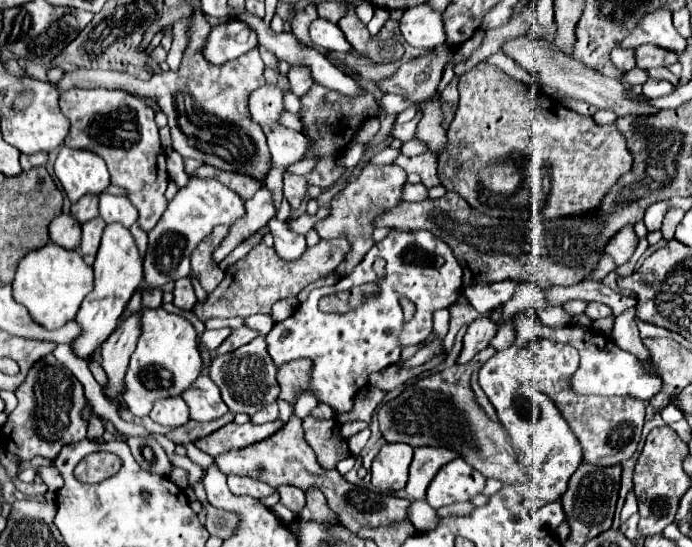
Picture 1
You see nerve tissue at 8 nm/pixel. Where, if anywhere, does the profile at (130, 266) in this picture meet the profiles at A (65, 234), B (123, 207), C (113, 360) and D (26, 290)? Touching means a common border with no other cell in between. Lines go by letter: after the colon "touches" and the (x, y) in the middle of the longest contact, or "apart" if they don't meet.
A: apart
B: touches (120, 224)
C: touches (108, 337)
D: touches (88, 293)

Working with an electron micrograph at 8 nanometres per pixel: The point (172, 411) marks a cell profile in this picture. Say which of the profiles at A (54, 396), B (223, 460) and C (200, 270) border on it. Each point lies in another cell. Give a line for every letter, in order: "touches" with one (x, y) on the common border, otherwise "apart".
A: apart
B: apart
C: apart

